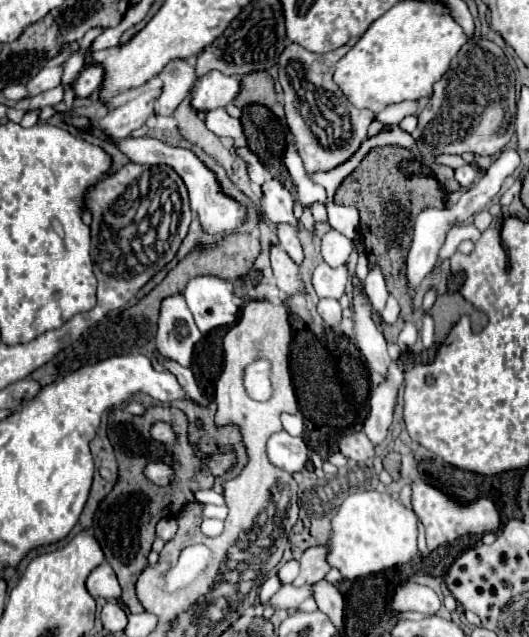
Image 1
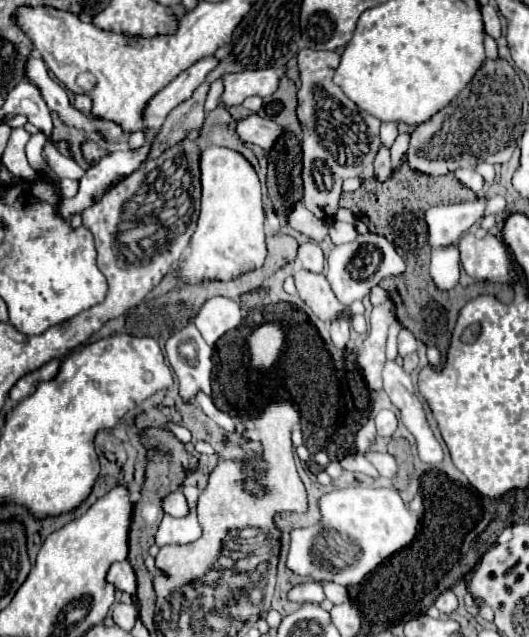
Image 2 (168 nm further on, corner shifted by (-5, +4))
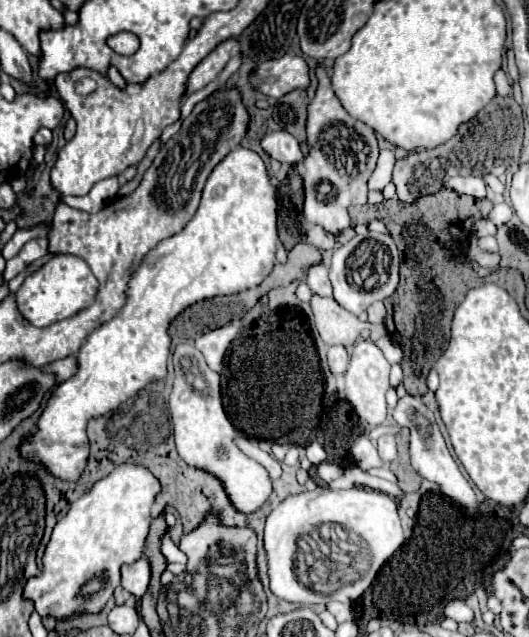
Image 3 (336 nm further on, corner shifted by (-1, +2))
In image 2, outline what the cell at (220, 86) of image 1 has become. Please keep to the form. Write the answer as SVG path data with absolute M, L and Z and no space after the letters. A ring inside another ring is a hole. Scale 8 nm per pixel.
M254 69L254 71L240 71L240 73L230 73L224 75L224 95L222 95L222 105L232 107L240 105L246 97L260 95L268 97L278 89L278 83L284 75L284 69Z

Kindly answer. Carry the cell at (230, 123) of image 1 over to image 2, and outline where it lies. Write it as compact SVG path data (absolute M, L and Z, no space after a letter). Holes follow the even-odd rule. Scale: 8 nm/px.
M250 115L246 119L238 119L236 127L238 135L246 143L254 143L264 151L272 151L276 141L284 135L284 129L270 119L262 119L258 115Z

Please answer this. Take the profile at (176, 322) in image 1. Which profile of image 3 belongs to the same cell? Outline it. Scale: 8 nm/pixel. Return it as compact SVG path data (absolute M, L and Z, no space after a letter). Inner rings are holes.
M178 343L174 347L172 357L176 367L176 379L170 393L168 409L174 423L174 437L180 457L188 465L206 469L212 475L216 475L226 487L226 493L238 511L248 515L260 509L272 493L272 483L266 469L260 463L246 457L234 445L234 437L238 433L222 407L220 375L206 365L202 353L192 343Z

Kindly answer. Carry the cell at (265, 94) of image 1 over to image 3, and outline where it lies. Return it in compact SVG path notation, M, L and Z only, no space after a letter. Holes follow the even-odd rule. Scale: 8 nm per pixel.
M296 89L286 93L284 97L280 97L274 105L272 105L272 119L286 129L288 133L292 133L300 147L302 153L308 153L306 147L306 131L304 131L304 123L306 123L306 105L308 105L308 95L304 89Z

